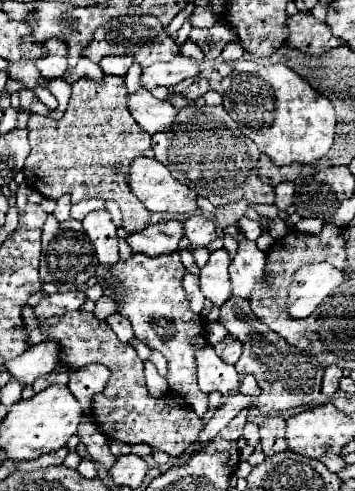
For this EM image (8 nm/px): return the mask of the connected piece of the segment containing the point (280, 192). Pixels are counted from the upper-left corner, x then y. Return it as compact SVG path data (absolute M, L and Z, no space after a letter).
M281 183L275 187L275 205L279 207L279 211L285 211L289 205L293 205L293 193L295 193L295 187L293 183Z

